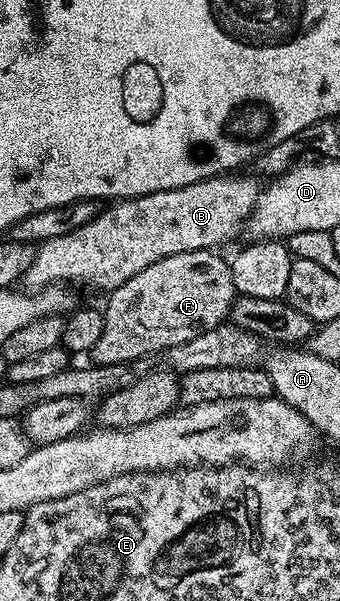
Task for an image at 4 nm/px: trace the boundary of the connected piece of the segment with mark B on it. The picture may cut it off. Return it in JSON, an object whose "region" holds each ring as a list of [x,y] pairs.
{"region":[[[212,174],[207,180],[192,182],[192,186],[111,203],[92,222],[80,226],[80,230],[68,230],[60,238],[43,240],[37,245],[21,283],[26,283],[30,290],[74,284],[113,290],[152,266],[152,262],[160,262],[160,258],[192,250],[217,249],[217,244],[228,243],[245,229],[246,219],[258,201],[259,177],[238,175],[242,174]]]}

